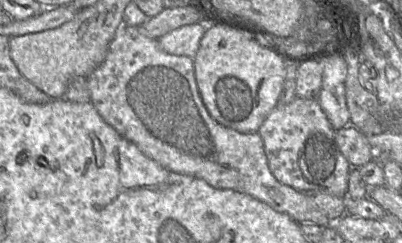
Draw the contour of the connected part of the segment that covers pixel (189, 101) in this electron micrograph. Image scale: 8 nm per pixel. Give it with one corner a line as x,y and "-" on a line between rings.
123,25
118,29
105,60
87,76
87,81
91,102
104,121
161,167
202,179
217,189
250,195
275,211
289,215
299,224
313,223
321,227
333,224
303,192
280,183
274,177
257,132
240,133
219,124
210,116
198,92
193,59
163,51
157,39
141,34
138,26

